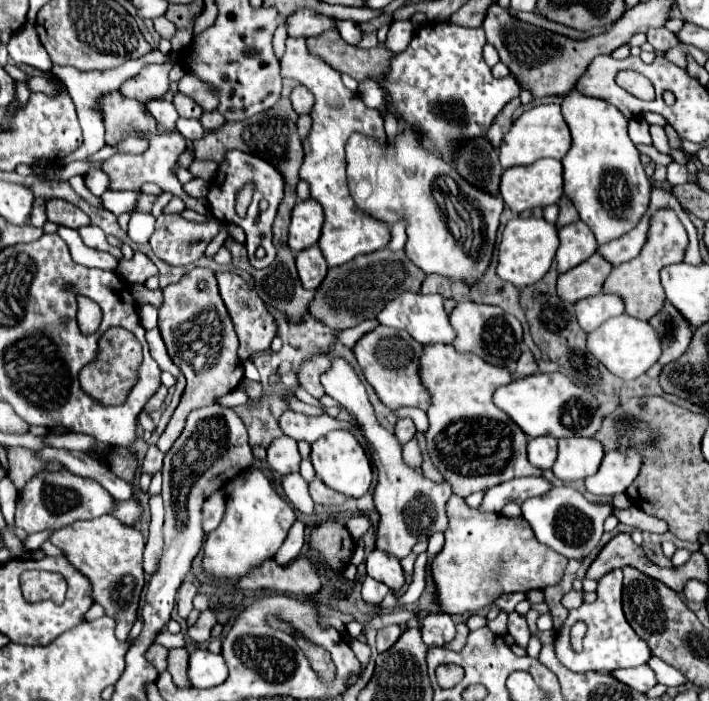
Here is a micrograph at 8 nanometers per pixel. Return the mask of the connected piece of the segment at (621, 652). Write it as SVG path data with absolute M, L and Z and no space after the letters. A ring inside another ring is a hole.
M613 569L607 575L599 579L597 587L597 599L593 603L583 603L579 609L569 611L569 617L563 621L563 625L557 631L555 637L555 653L557 659L571 671L575 673L585 673L585 671L599 671L599 673L609 673L619 667L637 667L645 665L647 659L651 657L651 649L647 647L645 641L637 637L637 633L627 625L627 619L621 609L621 579L623 573L621 569ZM575 621L585 621L587 623L587 635L583 639L583 651L581 655L573 655L569 649L569 629Z

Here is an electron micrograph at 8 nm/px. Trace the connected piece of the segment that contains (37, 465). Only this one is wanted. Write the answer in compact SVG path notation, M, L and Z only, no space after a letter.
M7 447L7 459L9 459L9 479L13 485L21 491L23 485L31 479L31 475L39 473L41 469L61 469L61 465L45 465L39 459L33 457L33 451L23 449L23 447Z

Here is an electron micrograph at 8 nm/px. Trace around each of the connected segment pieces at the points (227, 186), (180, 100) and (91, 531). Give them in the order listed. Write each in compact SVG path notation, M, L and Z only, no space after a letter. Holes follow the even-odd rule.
M227 151L225 163L219 165L217 177L211 181L211 187L207 193L207 203L209 203L209 211L213 213L215 219L219 219L221 223L235 223L235 225L243 227L243 231L247 235L245 247L249 253L249 261L255 269L263 269L275 259L275 247L271 243L271 237L273 237L271 225L273 225L273 219L275 219L275 213L277 213L281 199L283 199L283 177L273 165L269 165L267 161L263 161L259 157L243 153L243 151ZM247 181L255 183L255 195L253 195L253 201L247 209L247 215L239 217L235 211L235 193ZM255 217L259 217L259 223L255 223ZM259 245L263 245L267 251L267 255L263 259L255 259L255 249Z
M177 93L175 97L173 97L173 105L175 105L175 109L177 109L177 113L181 115L181 117L195 117L195 119L199 119L201 115L203 115L203 111L201 111L201 107L197 107L197 103L191 99L191 97L187 97L187 95L181 95L181 93Z
M105 515L91 521L75 521L63 529L51 533L49 541L65 553L65 559L83 573L93 587L93 601L105 609L107 617L115 619L115 635L125 641L133 621L137 621L139 595L143 589L143 565L141 555L145 539L137 527L115 521L113 515Z

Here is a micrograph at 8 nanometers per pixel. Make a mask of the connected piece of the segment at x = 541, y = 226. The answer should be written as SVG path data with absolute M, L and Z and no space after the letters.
M535 217L511 219L503 229L503 239L499 245L497 277L513 283L517 289L533 285L551 267L551 261L555 257L557 247L559 247L559 239L557 239L557 227L555 225L547 223L545 219L535 219Z

